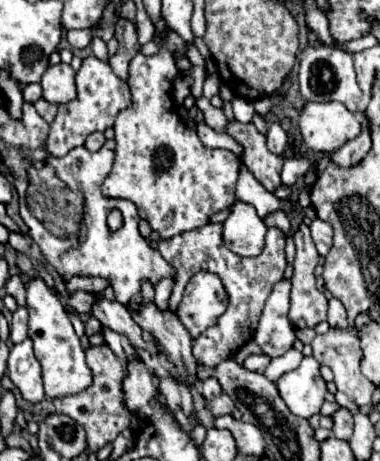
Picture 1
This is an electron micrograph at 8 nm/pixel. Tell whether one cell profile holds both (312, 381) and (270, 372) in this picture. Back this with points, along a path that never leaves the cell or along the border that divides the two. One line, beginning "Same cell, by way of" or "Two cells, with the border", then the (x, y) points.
Two cells, with the border (276, 383), (284, 374), (286, 374), (286, 372), (291, 372), (292, 370), (298, 368), (298, 366), (302, 363), (303, 357), (305, 357), (306, 355)

